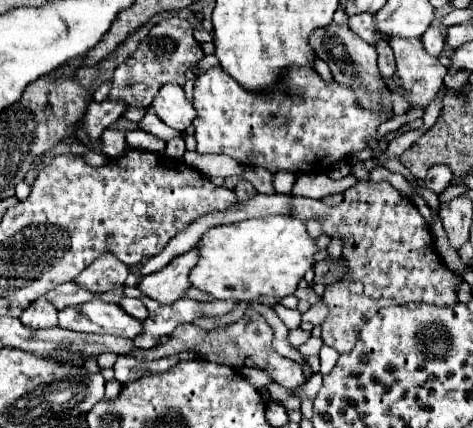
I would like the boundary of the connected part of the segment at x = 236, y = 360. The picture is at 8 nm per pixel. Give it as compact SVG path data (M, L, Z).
M246 310L246 314L236 324L218 326L218 328L212 328L212 330L202 330L202 328L198 328L194 324L180 324L172 332L172 338L170 338L168 344L158 344L152 350L138 349L129 355L142 360L158 360L158 358L178 354L178 352L184 352L184 350L190 350L190 348L198 348L202 358L206 358L210 362L216 362L216 364L230 364L230 368L236 368L236 370L242 368L246 358L250 358L276 384L280 384L280 386L284 386L288 390L298 388L306 380L302 376L302 370L298 368L298 364L294 360L288 360L288 358L276 354L276 350L272 348L272 338L274 338L274 334L272 334L272 328L266 324L266 320L258 312Z

